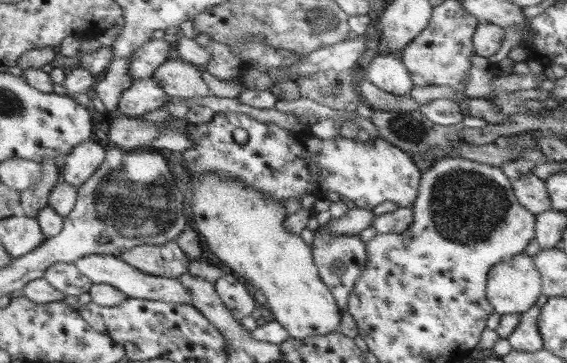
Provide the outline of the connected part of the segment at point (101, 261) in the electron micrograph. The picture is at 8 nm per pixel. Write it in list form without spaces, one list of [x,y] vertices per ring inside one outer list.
[[[93,254],[85,256],[85,258],[77,260],[75,263],[87,277],[93,279],[94,283],[115,285],[115,287],[123,290],[129,298],[147,298],[165,300],[167,302],[176,303],[176,305],[194,305],[191,289],[187,289],[187,287],[181,283],[180,279],[157,277],[157,275],[143,273],[141,269],[137,269],[135,265],[129,265],[127,261],[123,261],[123,259],[117,257],[117,255]]]

